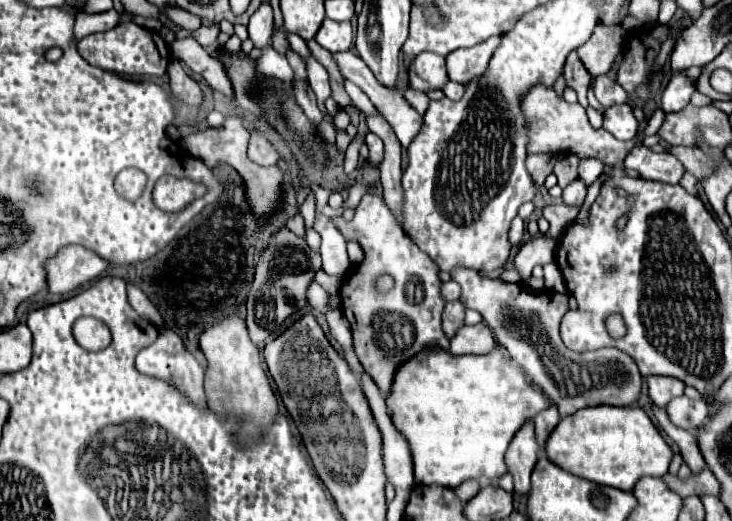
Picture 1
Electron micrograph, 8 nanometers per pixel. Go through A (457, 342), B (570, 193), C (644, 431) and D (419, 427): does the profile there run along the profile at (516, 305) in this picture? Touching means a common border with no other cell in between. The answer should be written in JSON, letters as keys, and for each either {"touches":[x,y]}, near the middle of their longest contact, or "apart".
{"A":{"touches":[491,331]},"B":"apart","C":{"touches":[599,405]},"D":{"touches":[529,376]}}

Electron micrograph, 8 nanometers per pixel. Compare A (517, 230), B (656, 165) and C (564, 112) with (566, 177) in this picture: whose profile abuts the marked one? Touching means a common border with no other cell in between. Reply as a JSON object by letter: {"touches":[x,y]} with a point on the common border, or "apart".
{"A":"apart","B":"apart","C":{"touches":[571,152]}}

